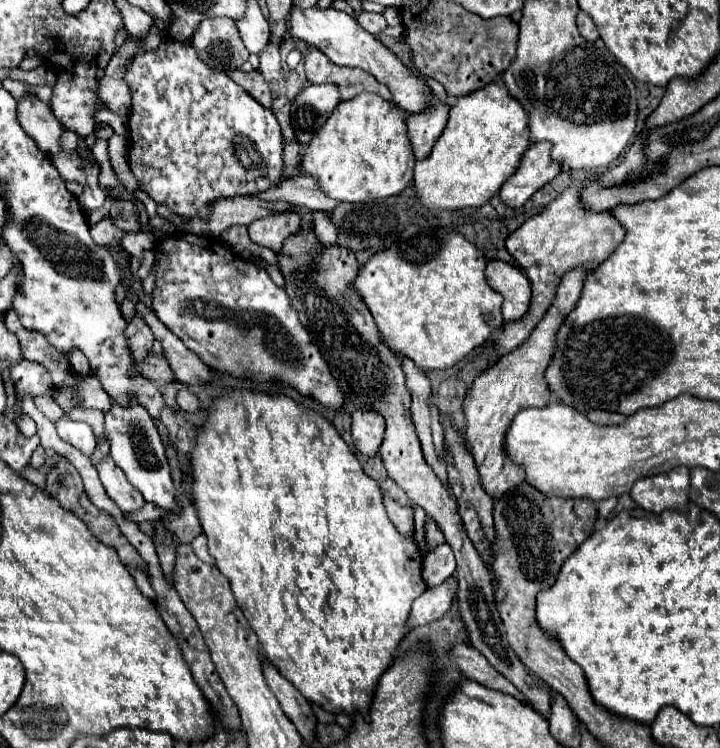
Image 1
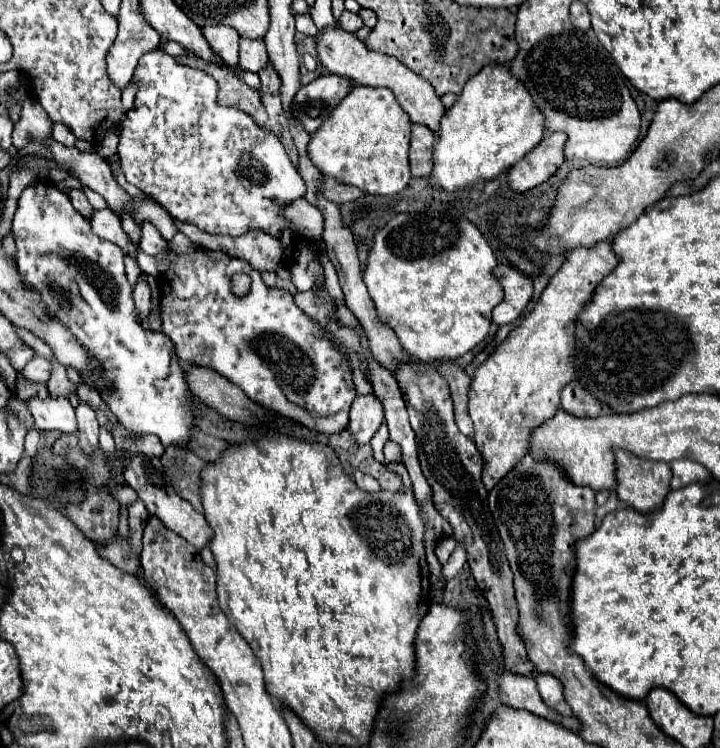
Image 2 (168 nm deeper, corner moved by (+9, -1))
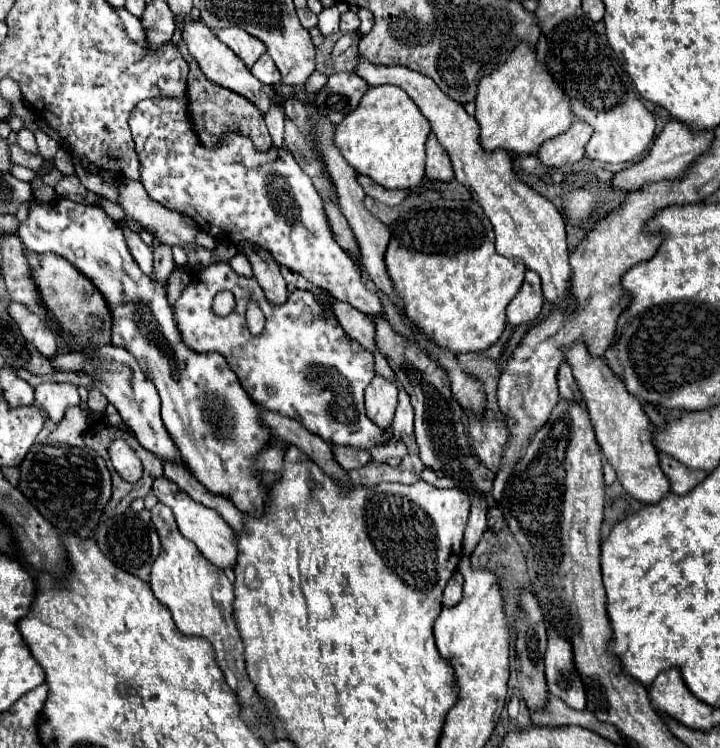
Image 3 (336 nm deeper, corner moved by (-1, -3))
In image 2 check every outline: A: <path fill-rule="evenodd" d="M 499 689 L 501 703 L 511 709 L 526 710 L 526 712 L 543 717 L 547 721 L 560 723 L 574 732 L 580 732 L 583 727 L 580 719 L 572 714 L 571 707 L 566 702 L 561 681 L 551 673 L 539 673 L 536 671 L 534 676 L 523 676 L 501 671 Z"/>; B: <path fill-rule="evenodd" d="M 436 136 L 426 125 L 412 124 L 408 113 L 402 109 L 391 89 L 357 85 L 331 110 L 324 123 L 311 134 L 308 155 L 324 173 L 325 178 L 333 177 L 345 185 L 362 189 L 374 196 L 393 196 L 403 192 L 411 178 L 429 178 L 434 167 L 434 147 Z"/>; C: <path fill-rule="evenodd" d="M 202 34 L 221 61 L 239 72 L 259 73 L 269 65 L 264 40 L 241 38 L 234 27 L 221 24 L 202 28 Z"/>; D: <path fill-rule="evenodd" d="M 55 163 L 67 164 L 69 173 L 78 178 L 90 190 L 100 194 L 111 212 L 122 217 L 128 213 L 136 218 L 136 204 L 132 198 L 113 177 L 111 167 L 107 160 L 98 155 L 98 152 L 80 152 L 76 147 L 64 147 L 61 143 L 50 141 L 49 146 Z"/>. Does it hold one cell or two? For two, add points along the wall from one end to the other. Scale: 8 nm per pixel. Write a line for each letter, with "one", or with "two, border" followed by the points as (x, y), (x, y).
A: two, border (534, 676), (537, 690), (543, 702), (563, 715), (571, 714)
B: two, border (413, 124), (410, 127), (408, 149), (408, 163), (410, 172), (413, 175)
C: two, border (241, 38), (238, 47), (237, 68)
D: one

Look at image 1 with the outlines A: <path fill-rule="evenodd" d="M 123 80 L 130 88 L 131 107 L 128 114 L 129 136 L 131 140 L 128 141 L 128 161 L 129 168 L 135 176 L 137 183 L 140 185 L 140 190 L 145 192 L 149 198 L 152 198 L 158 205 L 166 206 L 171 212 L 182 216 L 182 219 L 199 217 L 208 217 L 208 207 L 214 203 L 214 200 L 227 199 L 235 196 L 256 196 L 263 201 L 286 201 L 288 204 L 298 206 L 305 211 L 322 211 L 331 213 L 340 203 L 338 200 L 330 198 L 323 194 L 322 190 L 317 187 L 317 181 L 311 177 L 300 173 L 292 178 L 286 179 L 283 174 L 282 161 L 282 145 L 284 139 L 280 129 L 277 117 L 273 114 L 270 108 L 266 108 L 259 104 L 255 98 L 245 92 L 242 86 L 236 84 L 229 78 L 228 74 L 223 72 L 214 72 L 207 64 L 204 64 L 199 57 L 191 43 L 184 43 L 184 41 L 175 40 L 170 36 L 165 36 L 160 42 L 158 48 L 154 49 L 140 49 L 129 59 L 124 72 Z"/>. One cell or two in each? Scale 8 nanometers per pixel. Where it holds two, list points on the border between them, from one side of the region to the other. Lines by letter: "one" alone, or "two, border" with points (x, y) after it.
A: two, border (285, 178), (271, 187), (259, 191), (255, 195)

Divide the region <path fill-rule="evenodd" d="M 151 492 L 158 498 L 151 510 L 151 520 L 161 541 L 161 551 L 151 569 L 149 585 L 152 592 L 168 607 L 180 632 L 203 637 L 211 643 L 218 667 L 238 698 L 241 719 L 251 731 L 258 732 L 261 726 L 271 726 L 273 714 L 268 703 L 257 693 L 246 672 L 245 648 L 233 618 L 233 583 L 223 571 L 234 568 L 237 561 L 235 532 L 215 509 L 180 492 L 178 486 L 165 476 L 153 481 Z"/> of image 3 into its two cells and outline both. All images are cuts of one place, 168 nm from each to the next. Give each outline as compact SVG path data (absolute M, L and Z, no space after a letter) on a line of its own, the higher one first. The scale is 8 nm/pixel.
M165 476L157 477L153 481L151 492L158 498L158 502L167 505L172 510L174 520L176 520L178 530L182 536L192 541L210 563L213 563L216 567L221 567L223 570L224 568L235 567L238 556L235 545L235 532L215 509L210 509L210 507L194 501L186 493L180 492L178 486Z
M156 502L151 510L151 520L161 541L161 551L152 564L149 582L156 599L168 607L180 632L188 636L203 637L211 643L218 667L224 672L226 682L238 698L241 719L251 731L258 732L261 726L271 726L273 714L268 703L257 693L246 672L245 648L233 618L233 583L221 567L210 563L192 541L182 536L174 514L167 505Z

